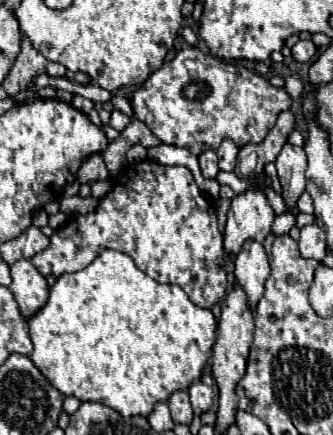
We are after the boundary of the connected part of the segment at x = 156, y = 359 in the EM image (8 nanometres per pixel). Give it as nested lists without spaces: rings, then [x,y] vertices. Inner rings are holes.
[[[113,249],[99,253],[85,269],[61,275],[45,307],[27,323],[33,341],[31,359],[53,387],[79,401],[99,401],[125,417],[147,417],[155,403],[167,401],[179,389],[189,389],[203,375],[217,329],[211,309],[195,305],[179,285],[163,285],[147,277],[129,255]]]

